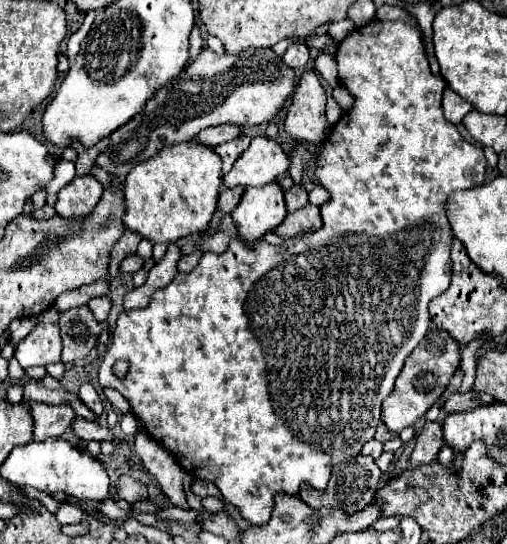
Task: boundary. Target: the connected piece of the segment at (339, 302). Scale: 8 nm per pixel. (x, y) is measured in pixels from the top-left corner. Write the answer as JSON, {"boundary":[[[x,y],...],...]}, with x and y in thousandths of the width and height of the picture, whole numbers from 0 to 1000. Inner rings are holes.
{"boundary":[[[732,39],[720,50],[696,53],[669,79],[661,112],[669,119],[673,156],[688,164],[688,171],[700,178],[700,189],[692,204],[669,219],[641,263],[629,270],[621,322],[653,358],[653,366],[633,377],[637,417],[625,425],[594,428],[558,450],[531,450],[519,439],[491,450],[464,436],[456,439],[444,465],[400,465],[381,498],[349,502],[333,524],[310,531],[286,568],[243,572],[235,579],[219,612],[215,645],[195,675],[195,708],[231,715],[254,737],[262,759],[278,770],[286,796],[321,825],[329,825],[373,873],[424,888],[436,910],[460,925],[499,965],[523,965],[535,954],[538,910],[546,903],[586,910],[594,888],[609,888],[621,899],[641,899],[653,877],[653,858],[680,844],[704,840],[712,822],[736,807],[751,767],[751,744],[775,719],[799,656],[842,612],[850,590],[846,557],[850,550],[878,539],[890,517],[886,458],[893,432],[886,428],[878,369],[893,351],[933,347],[957,333],[961,296],[953,289],[953,274],[913,259],[901,233],[874,215],[870,178],[878,149],[850,134],[822,53],[795,39]],[[239,660],[254,664],[254,682],[247,693],[231,693],[223,682],[223,671]]]}

